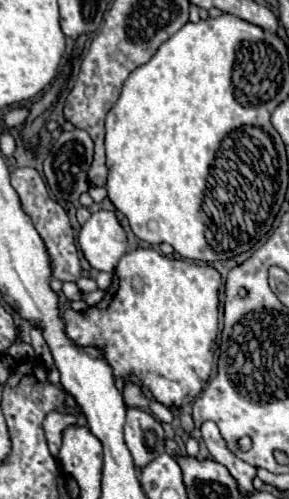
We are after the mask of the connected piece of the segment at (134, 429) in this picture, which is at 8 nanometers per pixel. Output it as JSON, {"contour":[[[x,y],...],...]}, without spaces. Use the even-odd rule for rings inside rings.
{"contour":[[[129,408],[125,422],[125,444],[137,468],[145,468],[163,454],[163,428],[157,418],[143,410]]]}

